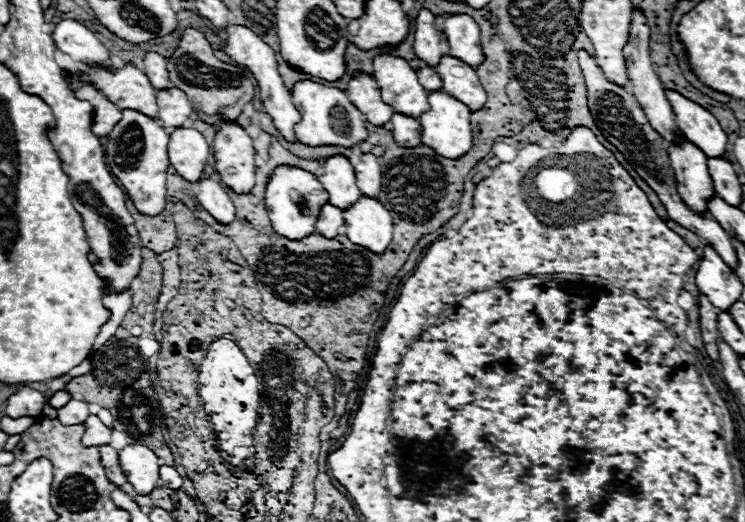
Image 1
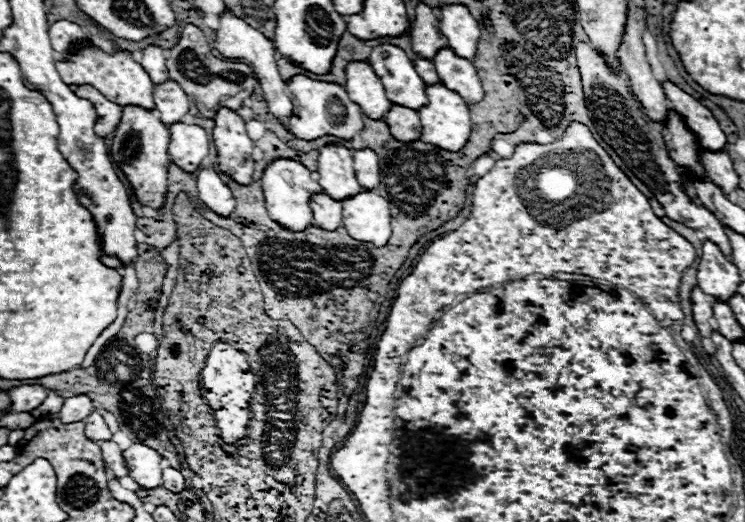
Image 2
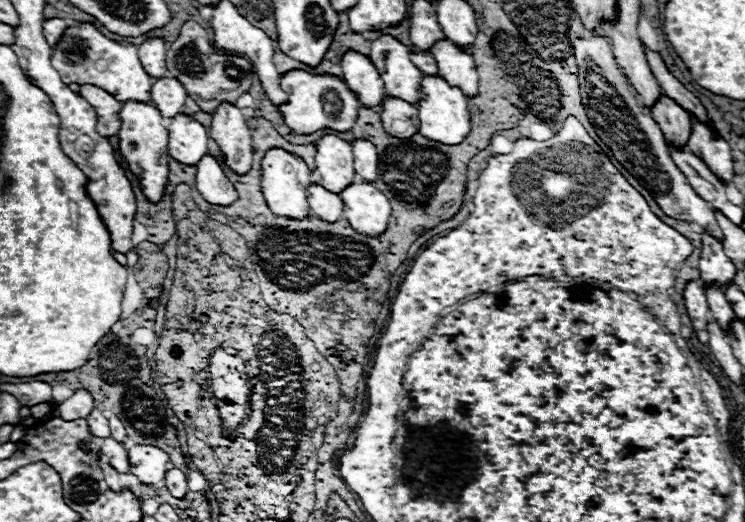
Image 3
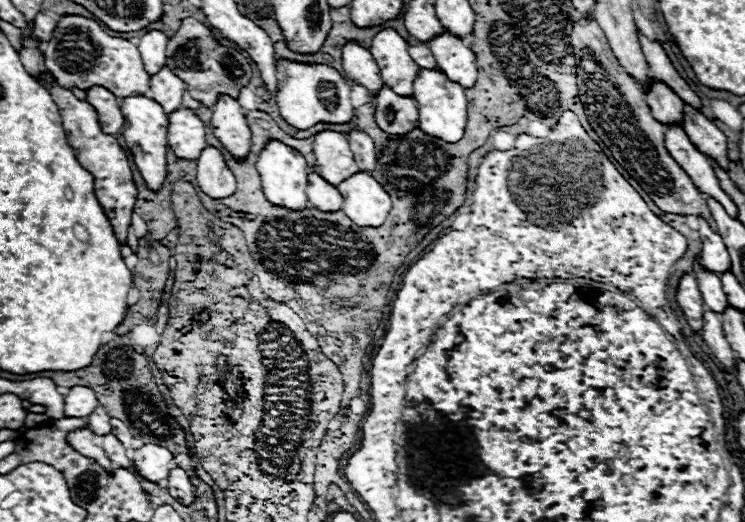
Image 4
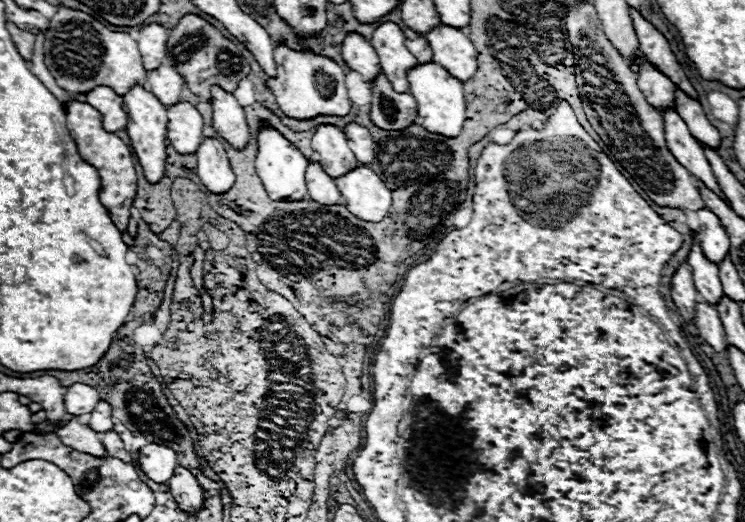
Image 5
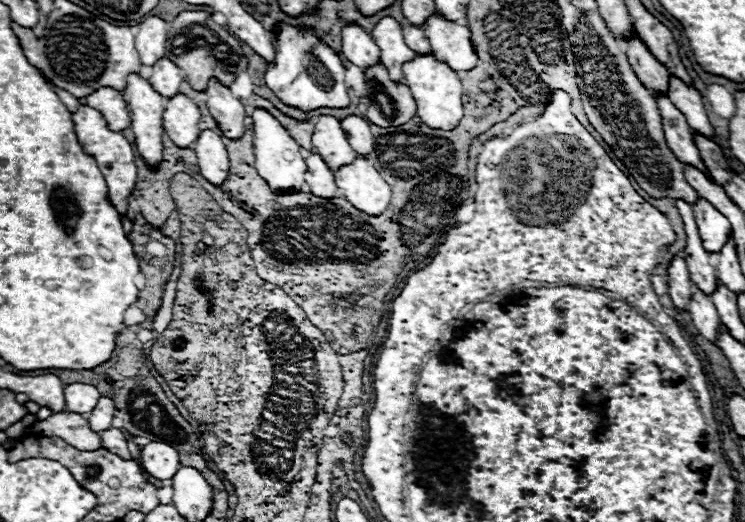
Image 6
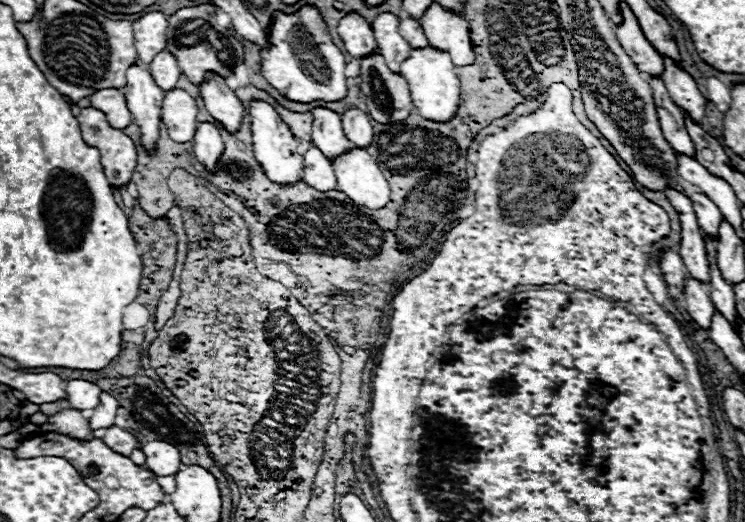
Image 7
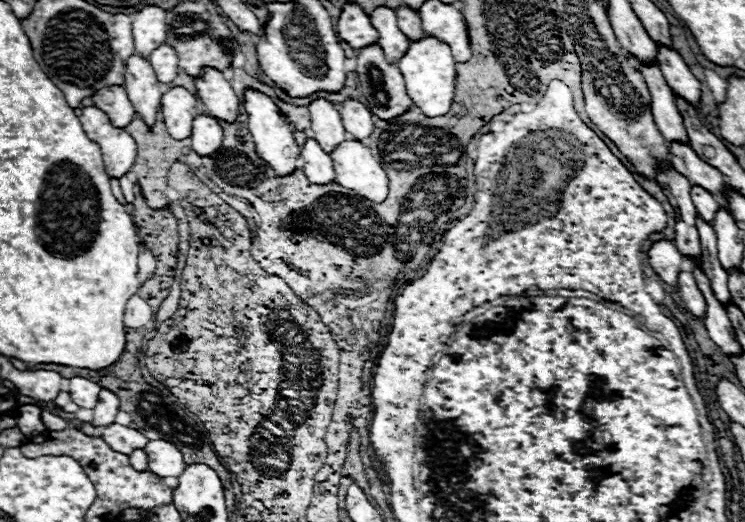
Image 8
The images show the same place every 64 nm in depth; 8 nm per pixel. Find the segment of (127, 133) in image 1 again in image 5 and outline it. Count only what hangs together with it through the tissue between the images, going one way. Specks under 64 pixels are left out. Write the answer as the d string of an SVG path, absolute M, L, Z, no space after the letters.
M132 86L124 94L124 110L128 112L128 136L130 136L130 146L134 148L140 166L144 168L144 174L150 182L160 180L164 174L164 164L166 164L166 106L146 88L142 86Z

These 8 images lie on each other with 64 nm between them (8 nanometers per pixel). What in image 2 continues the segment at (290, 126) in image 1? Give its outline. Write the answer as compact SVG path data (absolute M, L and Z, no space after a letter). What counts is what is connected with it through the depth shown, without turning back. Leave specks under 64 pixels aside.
M228 8L218 16L218 22L220 22L220 26L216 30L214 48L220 54L228 56L228 58L238 58L238 60L244 60L246 64L250 64L252 70L254 70L254 74L256 74L256 80L262 86L262 94L264 94L264 100L268 102L270 112L274 116L286 120L290 116L290 112L292 112L292 102L290 102L290 98L288 98L288 94L284 90L284 80L278 74L278 66L276 66L276 60L274 60L274 52L276 52L274 44L262 32L254 30L250 24L246 24L244 20L240 20L238 16L234 16L234 12L228 10Z

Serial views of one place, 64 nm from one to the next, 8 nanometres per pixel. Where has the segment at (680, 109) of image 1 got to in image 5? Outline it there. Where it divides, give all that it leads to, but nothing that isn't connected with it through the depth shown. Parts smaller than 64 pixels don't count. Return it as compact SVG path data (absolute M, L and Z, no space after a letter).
M632 8L630 12L632 20L634 20L634 30L638 34L638 42L640 42L640 50L644 52L644 56L648 60L652 60L652 64L656 64L656 68L660 68L676 86L684 88L684 92L688 92L690 96L698 96L694 86L690 84L690 80L686 78L682 66L678 64L674 52L670 50L670 44L666 40L666 36L662 32L658 32L640 12L636 12Z

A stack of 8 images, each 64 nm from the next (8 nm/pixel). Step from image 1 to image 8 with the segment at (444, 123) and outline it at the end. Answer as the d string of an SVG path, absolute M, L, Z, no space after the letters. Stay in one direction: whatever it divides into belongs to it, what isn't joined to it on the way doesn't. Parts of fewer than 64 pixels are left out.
M424 36L420 40L410 40L408 52L400 58L398 68L406 82L406 92L412 96L414 104L426 114L426 116L440 116L450 110L452 98L454 98L454 82L456 82L456 70L454 70L454 58L450 54L450 48L446 42L440 42L438 38Z

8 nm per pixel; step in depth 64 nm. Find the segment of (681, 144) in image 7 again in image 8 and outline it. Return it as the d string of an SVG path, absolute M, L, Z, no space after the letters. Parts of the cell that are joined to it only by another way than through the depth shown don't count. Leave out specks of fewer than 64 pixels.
M636 60L636 70L642 72L642 78L648 86L650 92L650 112L652 118L656 120L656 128L666 140L688 140L682 116L676 108L676 102L672 98L672 90L666 84L660 68L656 62L652 64L642 64Z

